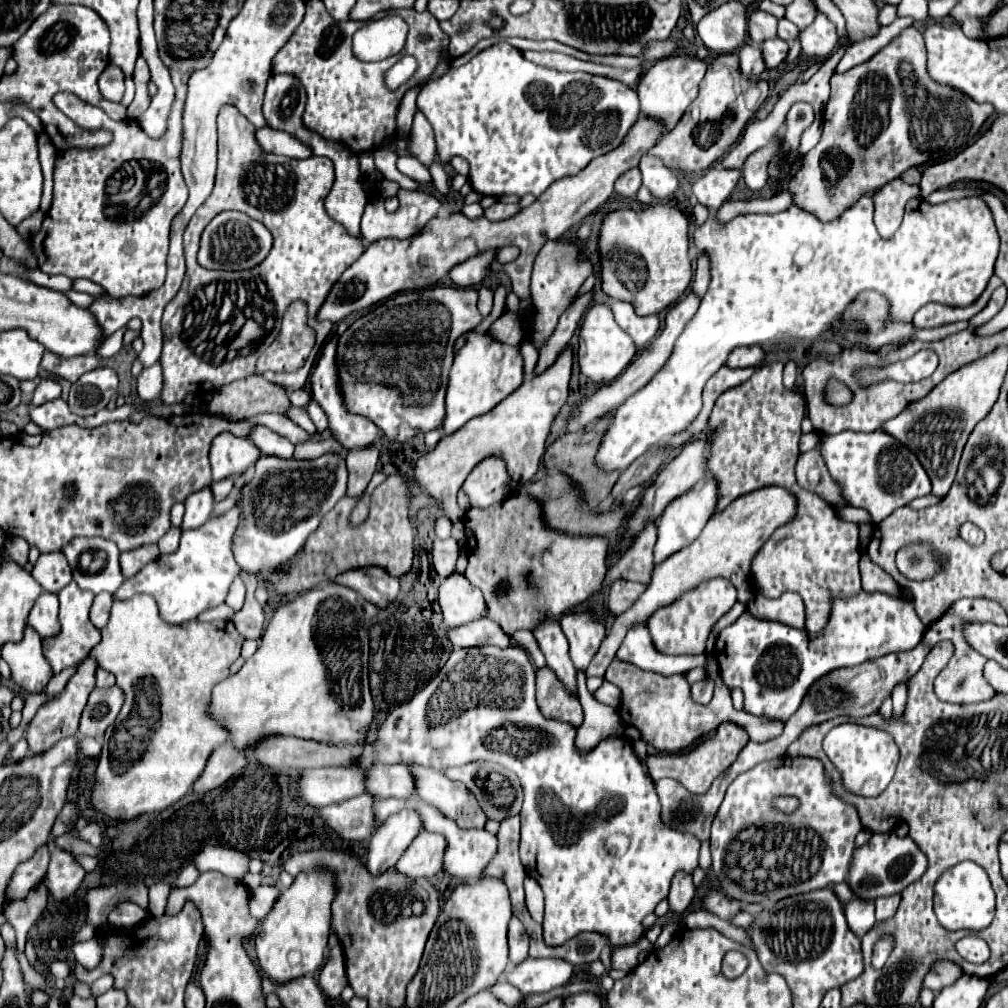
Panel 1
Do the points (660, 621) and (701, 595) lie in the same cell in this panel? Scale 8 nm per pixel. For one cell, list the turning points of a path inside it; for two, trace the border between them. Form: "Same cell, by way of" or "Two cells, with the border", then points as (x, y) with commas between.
Same cell, by way of (683, 602)

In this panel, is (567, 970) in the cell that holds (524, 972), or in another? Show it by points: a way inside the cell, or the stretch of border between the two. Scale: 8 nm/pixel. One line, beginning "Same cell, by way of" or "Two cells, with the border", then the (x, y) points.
Same cell, by way of (546, 969)

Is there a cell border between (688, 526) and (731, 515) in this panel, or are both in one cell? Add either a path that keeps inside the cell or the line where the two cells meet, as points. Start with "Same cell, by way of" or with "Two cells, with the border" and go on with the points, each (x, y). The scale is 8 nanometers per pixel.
Two cells, with the border (656, 564), (661, 564), (662, 560), (667, 559), (669, 555), (690, 545), (701, 534), (707, 521), (714, 515), (717, 509)

